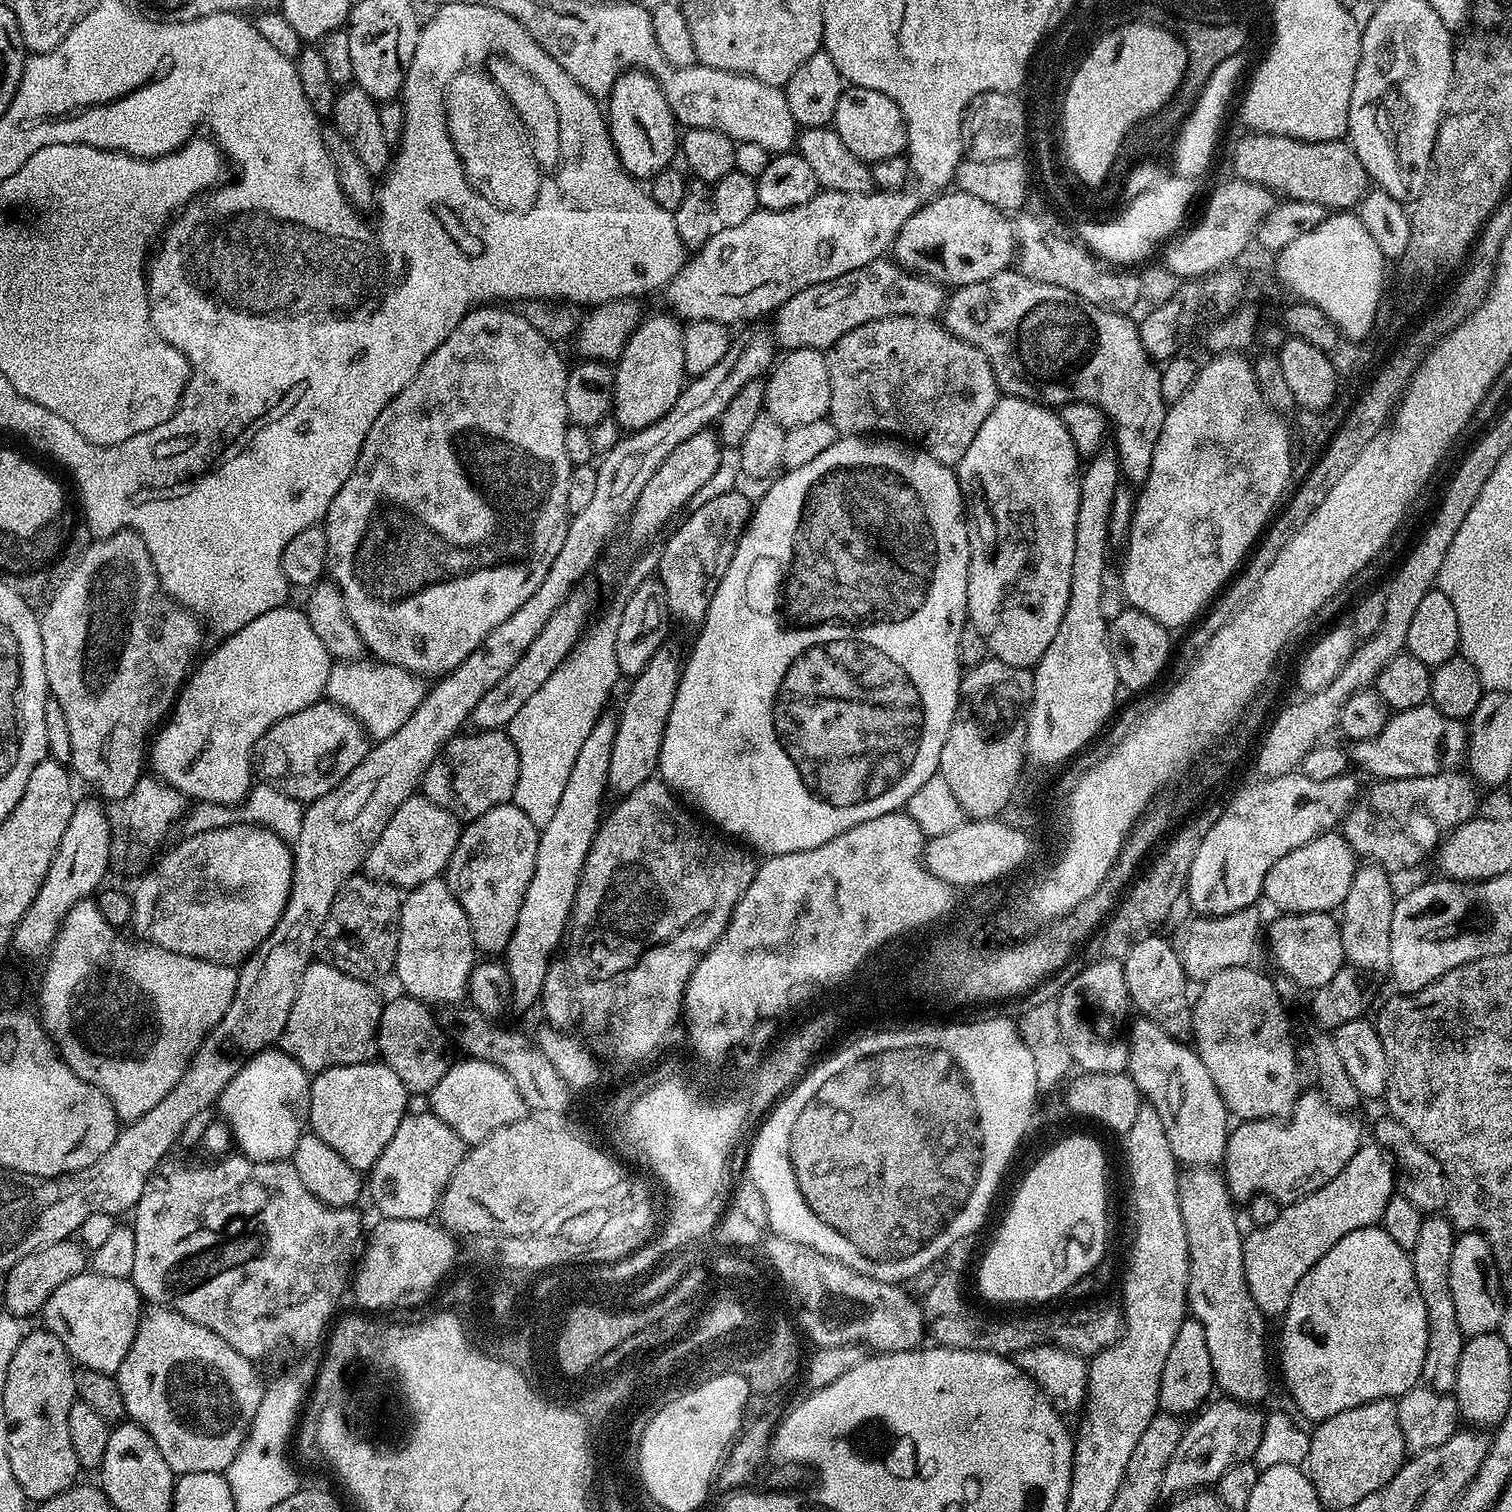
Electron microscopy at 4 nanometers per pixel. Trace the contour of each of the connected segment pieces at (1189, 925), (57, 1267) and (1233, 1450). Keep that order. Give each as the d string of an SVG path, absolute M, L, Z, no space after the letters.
M1252 905L1235 911L1234 914L1192 918L1196 920L1188 920L1179 926L1179 932L1184 934L1184 941L1178 944L1177 952L1183 970L1191 981L1203 982L1222 970L1247 967L1252 962L1256 940L1259 932L1261 935L1263 925L1258 909L1257 905Z
M69 1238L62 1242L54 1242L50 1246L42 1246L26 1254L26 1258L22 1258L13 1268L8 1269L3 1277L3 1280L5 1279L3 1307L11 1316L27 1318L35 1312L37 1315L50 1298L50 1294L54 1294L54 1290L62 1286L62 1282L70 1282L70 1278L82 1274L89 1264L89 1253L84 1245L75 1239Z
M1219 1399L1205 1403L1195 1417L1197 1420L1181 1431L1178 1450L1170 1454L1170 1462L1166 1462L1166 1470L1162 1474L1160 1490L1165 1497L1179 1498L1187 1493L1214 1486L1222 1478L1222 1474L1230 1470L1230 1466L1252 1460L1258 1450L1265 1413L1260 1413L1259 1407L1243 1404L1241 1400Z

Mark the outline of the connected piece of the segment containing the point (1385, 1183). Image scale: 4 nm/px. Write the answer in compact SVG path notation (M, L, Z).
M1361 1143L1354 1158L1350 1158L1326 1186L1293 1204L1283 1205L1278 1219L1270 1222L1270 1226L1252 1228L1250 1234L1244 1236L1242 1262L1246 1286L1250 1286L1250 1294L1265 1318L1283 1317L1298 1282L1302 1282L1310 1266L1314 1266L1338 1238L1380 1224L1386 1202L1394 1195L1394 1176L1392 1180L1392 1164L1388 1159L1389 1153L1379 1144Z

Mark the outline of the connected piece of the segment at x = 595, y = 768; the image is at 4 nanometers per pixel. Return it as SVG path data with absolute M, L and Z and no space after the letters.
M605 714L598 718L598 722L594 722L594 730L590 730L586 742L582 742L582 747L578 749L578 758L570 769L570 779L567 780L566 786L562 790L562 798L554 810L554 815L550 817L550 822L546 822L546 826L540 829L538 858L534 862L534 878L530 878L530 886L526 886L526 898L522 898L522 910L518 910L518 926L514 926L514 934L502 953L502 963L505 971L508 972L512 987L512 1004L515 1007L528 1008L531 1004L533 1007L539 1001L546 970L552 965L552 961L557 955L556 947L559 944L561 947L562 941L565 939L574 898L578 890L578 882L586 862L586 854L594 842L596 831L600 829L602 813L605 811L604 792L606 793L608 788L610 750L614 748L616 721L615 715Z

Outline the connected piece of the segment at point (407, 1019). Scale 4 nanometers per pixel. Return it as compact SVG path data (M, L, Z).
M400 994L397 1000L387 1001L380 1015L380 1025L376 1031L376 1046L379 1059L402 1081L402 1086L410 1094L427 1094L442 1082L442 1074L450 1066L448 1048L450 1041L445 1029L434 1015L433 1009L413 996Z

